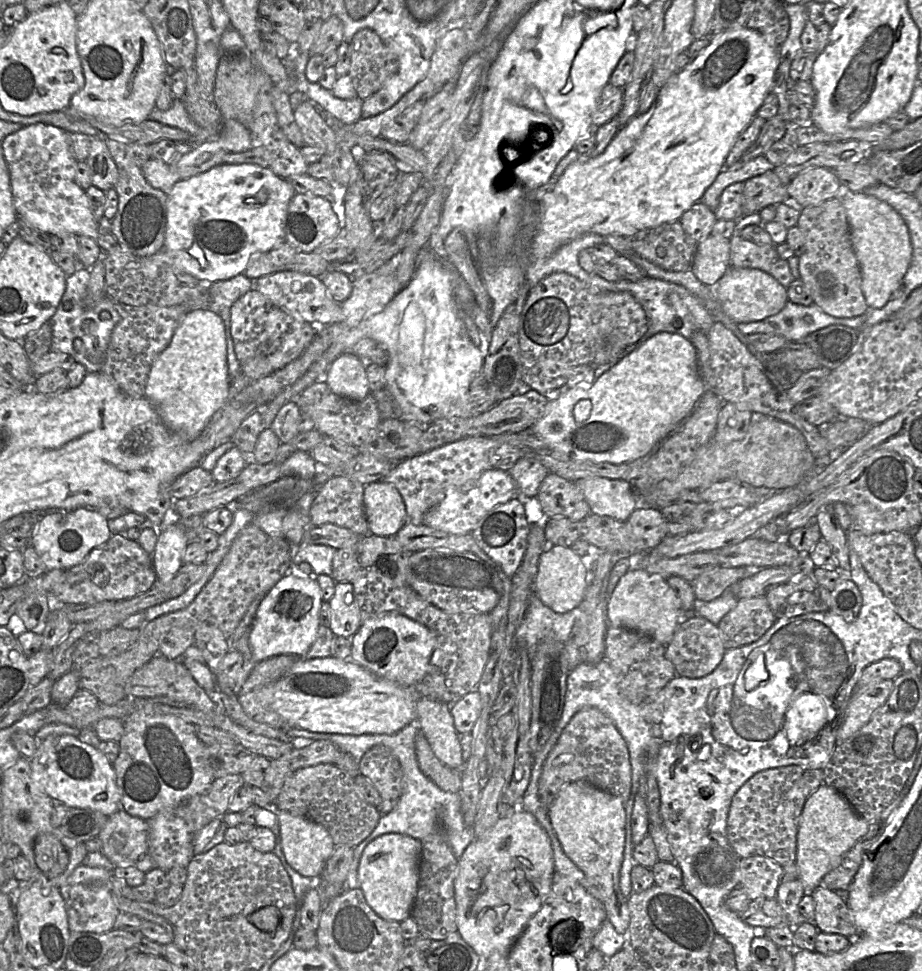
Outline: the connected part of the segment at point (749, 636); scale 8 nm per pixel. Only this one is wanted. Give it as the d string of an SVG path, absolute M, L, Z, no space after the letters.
M764 595L739 599L736 606L717 625L721 632L724 648L732 649L758 640L776 619Z

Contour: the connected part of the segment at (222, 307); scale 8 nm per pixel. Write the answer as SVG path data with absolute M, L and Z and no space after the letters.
M239 274L231 279L208 284L210 303L208 309L221 316L225 333L230 329L230 309L232 304L253 288L254 281Z

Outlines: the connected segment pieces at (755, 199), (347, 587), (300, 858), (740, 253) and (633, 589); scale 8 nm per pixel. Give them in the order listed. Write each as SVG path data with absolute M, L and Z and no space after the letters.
M773 170L746 180L742 200L743 216L759 213L769 205L785 202L789 199L787 187Z
M337 582L328 604L331 611L329 629L334 636L351 638L362 623L353 586L349 582Z
M276 811L276 814L279 822L281 847L286 861L302 876L318 878L336 847L331 835L324 826L309 819L286 811Z
M739 233L729 240L730 267L762 270L786 288L795 280L788 261L778 255L776 245L757 245L741 238Z
M634 565L618 582L607 604L609 626L627 628L667 645L683 618L682 605L666 579Z

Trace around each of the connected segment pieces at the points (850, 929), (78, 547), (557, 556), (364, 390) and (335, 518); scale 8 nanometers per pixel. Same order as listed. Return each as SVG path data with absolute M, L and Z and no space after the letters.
M823 886L817 887L811 894L815 901L815 917L813 923L818 930L836 933L847 937L851 943L858 940L854 917L844 899L836 892Z
M79 507L71 511L53 511L41 517L31 538L31 546L44 562L47 571L68 570L81 563L91 550L104 544L111 534L106 517L97 510Z
M548 545L542 553L534 582L534 593L552 610L566 613L577 608L587 588L587 561L578 556L571 547Z
M351 351L337 356L323 376L330 390L353 401L361 401L370 393L366 362Z
M337 474L318 488L310 510L311 526L334 524L365 536L369 533L364 485Z

